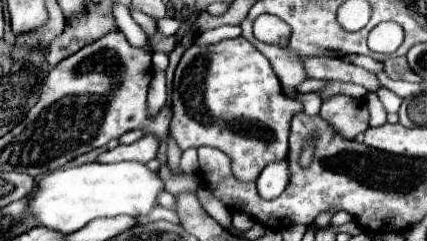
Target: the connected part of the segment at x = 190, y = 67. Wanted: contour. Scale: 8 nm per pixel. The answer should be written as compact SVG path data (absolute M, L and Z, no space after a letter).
M236 37L236 39L224 39L216 45L208 45L208 47L202 47L202 45L192 45L184 51L178 67L176 67L176 75L174 75L174 91L172 91L172 109L174 111L182 111L182 149L188 149L188 147L202 147L202 145L208 145L208 147L216 147L220 151L224 151L226 155L232 157L232 173L238 181L256 181L260 171L268 165L268 163L274 163L274 161L282 161L286 159L288 155L288 135L290 135L290 119L292 115L296 115L298 111L302 111L302 103L298 103L296 99L290 99L284 95L282 87L280 87L280 81L276 77L276 73L272 71L272 65L270 61L250 43L246 41L244 37Z

